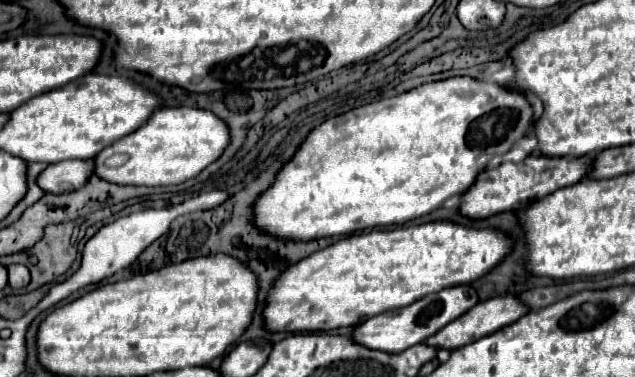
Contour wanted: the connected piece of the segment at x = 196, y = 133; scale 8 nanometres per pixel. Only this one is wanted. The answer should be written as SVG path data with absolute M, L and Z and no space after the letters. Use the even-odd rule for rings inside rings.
M165 107L143 129L103 149L95 157L95 175L119 185L179 185L215 163L229 141L229 125L215 113L195 107ZM117 155L129 155L129 159L119 165Z

